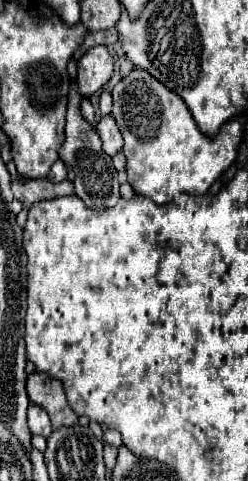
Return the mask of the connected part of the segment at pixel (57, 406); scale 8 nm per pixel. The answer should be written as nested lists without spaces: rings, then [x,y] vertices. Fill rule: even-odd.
[[[31,373],[27,377],[27,393],[31,403],[41,405],[53,423],[53,429],[59,429],[61,425],[73,425],[77,423],[77,415],[73,413],[73,409],[67,403],[65,391],[63,391],[63,383],[57,377],[51,375],[43,375],[43,373]]]

